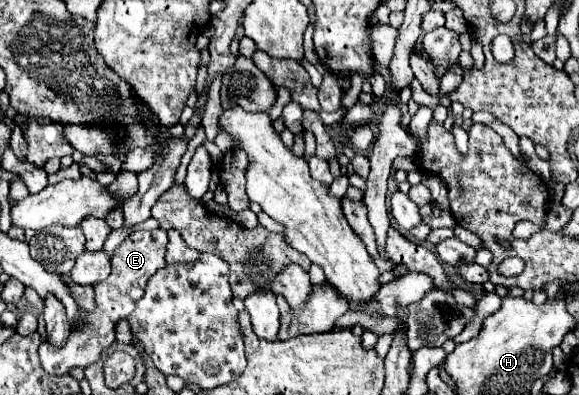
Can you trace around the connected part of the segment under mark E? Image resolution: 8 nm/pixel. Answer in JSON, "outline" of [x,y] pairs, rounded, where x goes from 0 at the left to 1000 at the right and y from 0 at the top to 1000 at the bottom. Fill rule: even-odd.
{"outline":[[[264,580],[264,585],[233,585],[226,590],[195,641],[192,696],[164,716],[164,782],[147,787],[140,808],[133,808],[133,828],[123,833],[123,848],[112,868],[112,878],[92,878],[88,868],[71,868],[67,904],[71,924],[88,949],[112,949],[123,929],[150,929],[164,919],[174,894],[199,863],[199,828],[209,808],[219,808],[219,797],[233,782],[233,762],[250,737],[250,722],[268,686],[285,676],[285,625],[288,625],[288,585],[285,580]]]}

